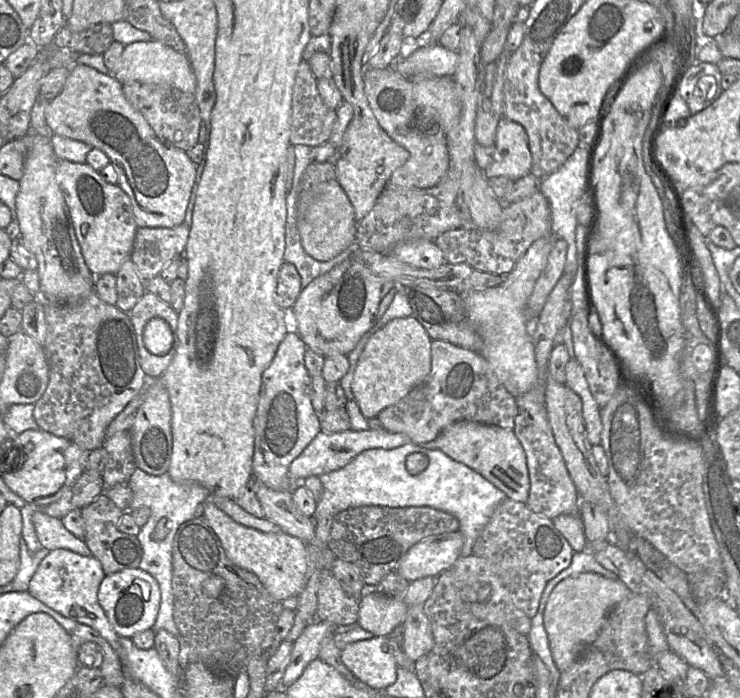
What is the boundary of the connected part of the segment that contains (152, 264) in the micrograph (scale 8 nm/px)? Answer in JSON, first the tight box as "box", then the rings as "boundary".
{"box":[131,226,190,282],"boundary":[[[190,226],[140,227],[136,231],[131,259],[144,282],[160,275],[174,259],[184,256]]]}

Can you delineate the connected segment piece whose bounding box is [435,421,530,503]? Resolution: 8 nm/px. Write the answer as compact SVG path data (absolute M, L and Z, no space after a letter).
M458 421L446 427L435 439L436 449L453 460L463 463L503 491L514 501L526 503L530 479L526 455L513 429L485 425L470 421Z

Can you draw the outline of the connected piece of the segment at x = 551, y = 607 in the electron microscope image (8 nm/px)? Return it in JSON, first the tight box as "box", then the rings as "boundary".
{"box":[543,572,630,672],"boundary":[[[591,572],[567,577],[554,587],[544,609],[543,622],[553,661],[560,672],[568,669],[582,651],[596,640],[609,613],[630,593],[619,579],[612,580]]]}

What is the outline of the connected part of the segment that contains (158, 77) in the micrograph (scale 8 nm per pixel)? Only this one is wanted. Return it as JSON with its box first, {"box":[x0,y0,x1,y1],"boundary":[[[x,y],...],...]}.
{"box":[112,39,196,94],"boundary":[[[154,39],[126,45],[112,75],[121,84],[131,81],[166,84],[188,94],[194,94],[196,90],[196,77],[188,55]]]}

